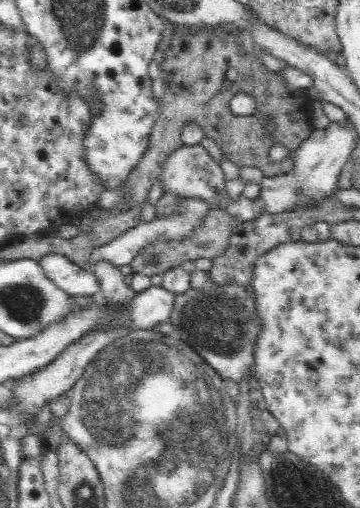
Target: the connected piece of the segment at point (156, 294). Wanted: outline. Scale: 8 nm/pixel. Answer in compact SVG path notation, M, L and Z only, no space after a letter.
M150 285L145 291L140 292L138 299L133 303L133 311L130 312L135 328L149 330L165 322L172 301L173 294L161 286Z

